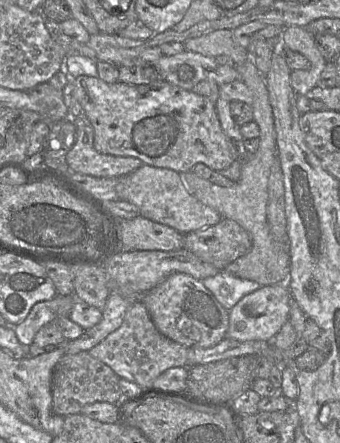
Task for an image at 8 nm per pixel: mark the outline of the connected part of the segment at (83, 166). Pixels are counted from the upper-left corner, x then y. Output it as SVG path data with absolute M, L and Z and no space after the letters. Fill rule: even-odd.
M68 75L68 82L62 90L64 103L66 104L69 115L66 121L73 122L77 129L77 138L73 147L66 155L66 161L69 166L69 172L76 172L98 178L119 178L126 176L137 170L143 165L143 162L135 157L120 157L99 153L94 148L94 129L85 115L85 112L75 97L74 79Z

